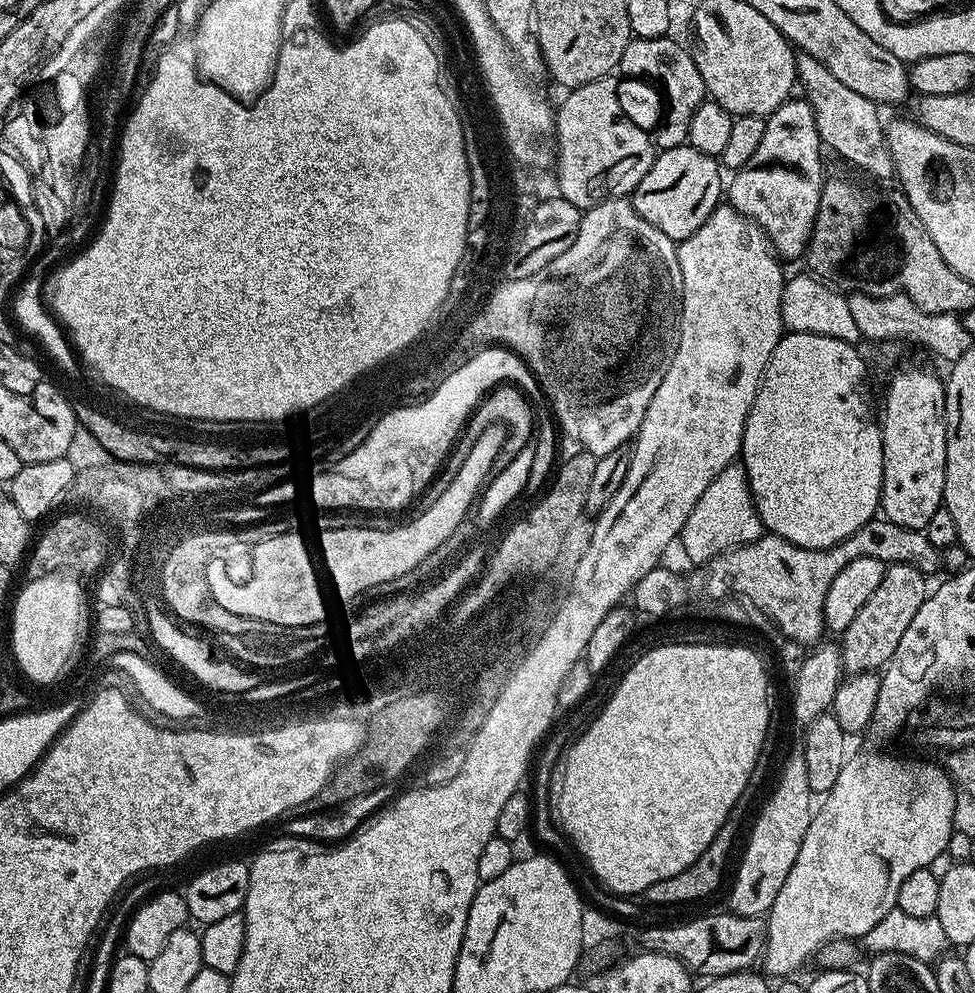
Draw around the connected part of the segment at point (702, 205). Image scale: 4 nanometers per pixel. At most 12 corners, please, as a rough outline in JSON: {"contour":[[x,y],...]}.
{"contour":[[665,148],[630,203],[677,242],[722,200],[721,165]]}

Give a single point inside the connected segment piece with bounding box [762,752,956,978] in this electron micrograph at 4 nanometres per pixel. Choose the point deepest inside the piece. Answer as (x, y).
(884, 818)

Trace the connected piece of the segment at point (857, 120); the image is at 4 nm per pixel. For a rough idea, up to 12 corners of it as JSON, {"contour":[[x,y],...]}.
{"contour":[[809,52],[796,78],[821,145],[894,176],[876,101],[838,82]]}

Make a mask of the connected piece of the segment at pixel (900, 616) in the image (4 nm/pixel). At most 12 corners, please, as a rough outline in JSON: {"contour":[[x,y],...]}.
{"contour":[[914,564],[885,567],[838,647],[845,673],[883,669],[930,595]]}

